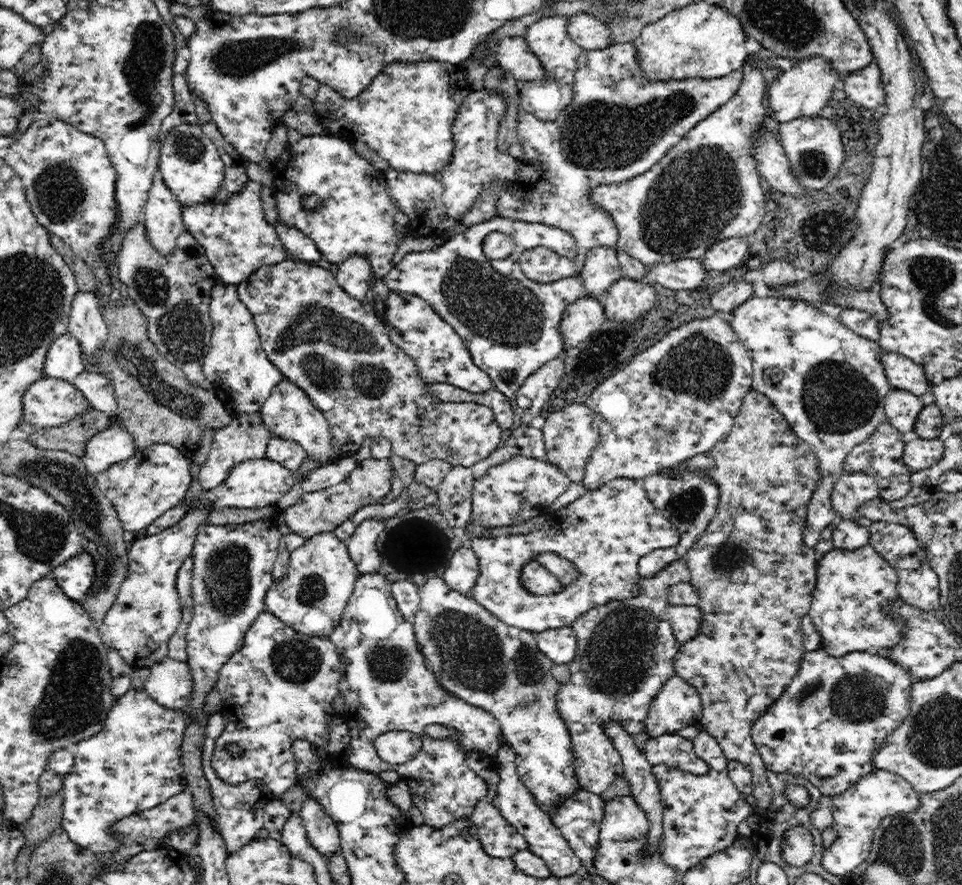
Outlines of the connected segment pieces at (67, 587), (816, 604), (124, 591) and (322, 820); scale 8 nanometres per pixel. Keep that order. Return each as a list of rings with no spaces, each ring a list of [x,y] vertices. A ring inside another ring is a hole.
[[[78,552],[52,571],[52,578],[64,594],[80,602],[90,594],[96,576],[96,560],[92,562],[92,556],[86,552]]]
[[[870,544],[858,550],[832,549],[818,560],[818,577],[808,615],[821,636],[821,649],[832,657],[854,651],[892,648],[901,638],[901,620],[895,622],[881,610],[884,602],[900,598],[897,570]]]
[[[196,508],[170,529],[152,536],[140,535],[130,546],[127,576],[120,585],[116,600],[98,625],[104,645],[118,652],[130,667],[151,668],[169,658],[168,643],[182,614],[176,586],[179,568],[191,556],[198,528],[205,524],[209,513]]]
[[[309,796],[298,813],[303,820],[309,844],[324,856],[326,861],[331,860],[341,850],[336,823],[326,814],[324,807]]]

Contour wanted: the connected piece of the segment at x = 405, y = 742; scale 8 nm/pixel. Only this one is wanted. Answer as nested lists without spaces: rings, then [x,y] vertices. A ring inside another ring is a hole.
[[[392,731],[376,738],[375,746],[384,762],[401,764],[419,754],[422,741],[412,732]]]

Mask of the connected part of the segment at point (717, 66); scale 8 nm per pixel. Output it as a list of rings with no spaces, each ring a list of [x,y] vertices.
[[[700,1],[665,14],[649,23],[641,35],[632,40],[636,48],[637,64],[649,80],[682,81],[687,78],[726,77],[741,69],[749,55],[746,49],[747,35],[740,21],[722,5],[710,5]]]

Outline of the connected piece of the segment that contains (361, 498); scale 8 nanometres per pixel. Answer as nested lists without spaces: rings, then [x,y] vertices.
[[[388,460],[360,461],[358,468],[355,468],[342,484],[337,483],[324,490],[303,494],[298,502],[282,508],[282,513],[277,513],[273,519],[278,525],[285,524],[294,534],[299,534],[306,539],[318,533],[333,532],[358,510],[386,496],[390,492],[390,478],[392,478],[392,466]]]

